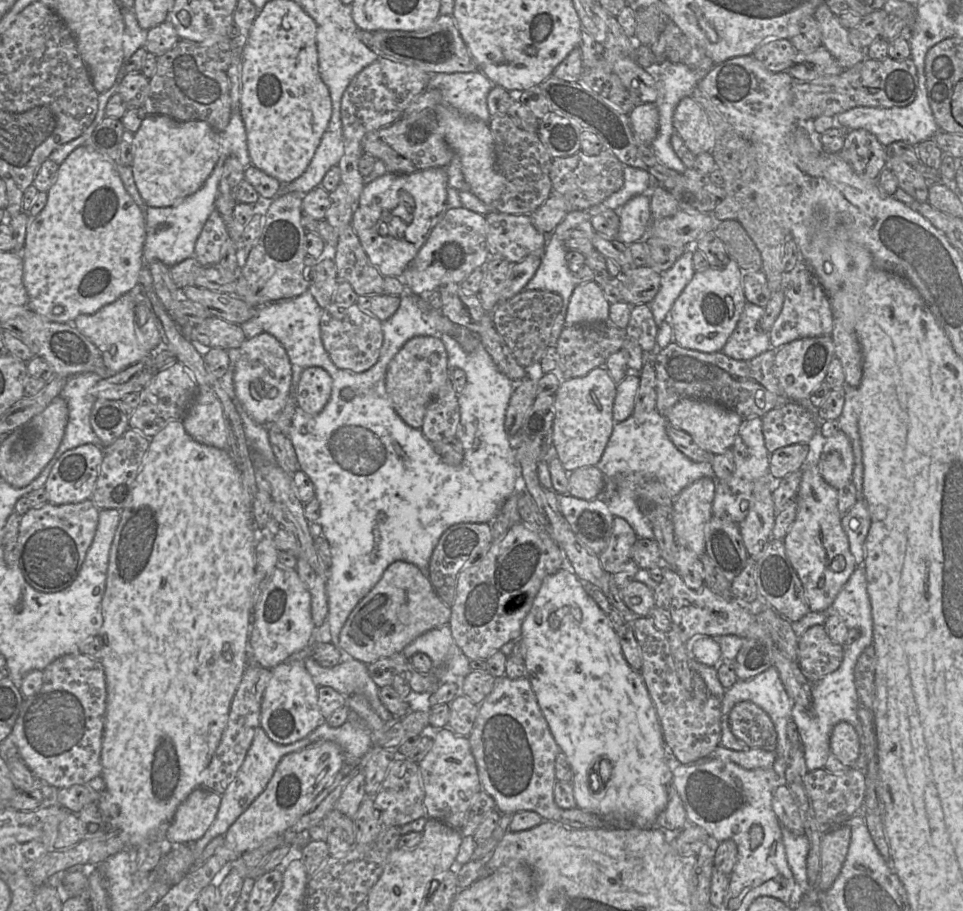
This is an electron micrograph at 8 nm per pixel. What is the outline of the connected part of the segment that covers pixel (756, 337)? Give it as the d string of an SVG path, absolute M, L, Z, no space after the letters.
M746 301L738 324L721 352L736 360L750 360L769 349L776 353L779 349L771 347L770 332L759 327L764 312L765 307Z

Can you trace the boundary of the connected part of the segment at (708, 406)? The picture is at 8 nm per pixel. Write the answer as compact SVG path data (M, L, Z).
M683 399L677 402L665 418L668 424L690 434L700 448L713 455L722 454L732 448L744 420L737 413L717 403L695 399Z

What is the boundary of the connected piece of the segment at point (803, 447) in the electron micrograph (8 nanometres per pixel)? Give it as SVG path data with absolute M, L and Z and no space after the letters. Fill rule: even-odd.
M798 443L777 449L770 455L770 474L776 480L803 470L804 463L809 454L807 443Z

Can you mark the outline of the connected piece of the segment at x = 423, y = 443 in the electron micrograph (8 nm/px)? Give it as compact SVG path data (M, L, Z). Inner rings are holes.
M309 290L303 294L287 299L278 300L273 303L269 303L261 306L257 309L257 313L254 317L248 321L239 324L247 338L255 337L263 332L267 332L273 335L279 340L279 342L285 348L292 366L292 381L291 381L291 394L294 394L297 404L297 387L302 373L305 369L311 366L322 367L325 369L332 378L332 391L331 396L324 407L324 409L316 414L310 415L303 411L299 406L296 407L292 424L289 430L289 438L295 448L295 452L298 458L300 469L306 473L314 484L315 497L320 504L320 515L315 523L319 524L322 529L322 534L329 543L331 551L331 565L327 571L327 596L328 596L328 617L327 622L324 622L319 628L315 627L313 643L332 643L336 647L339 645L340 632L346 623L347 618L357 606L357 604L371 591L371 589L379 582L383 573L389 565L395 561L406 561L417 566L422 572L427 574L429 568L429 562L432 553L439 542L439 539L443 533L450 527L460 523L491 523L495 517L500 513L500 510L504 502L518 490L520 479L517 478L517 462L514 455L514 451L510 445L510 438L506 434L504 428L504 421L506 416L506 410L514 390L514 384L507 376L499 371L496 364L482 348L477 348L474 352L466 352L460 346L460 344L452 337L454 335L455 323L450 321L446 316L442 314L440 310L432 308L426 296L420 296L413 294L409 291L405 291L401 297L400 305L397 311L387 320L381 323L383 331L383 344L380 351L380 356L377 362L367 371L356 373L353 371L347 371L336 367L331 361L327 351L324 348L321 334L320 334L320 320L323 309L316 302L315 298ZM416 336L436 336L442 340L446 352L447 363L450 370L460 368L466 373L466 384L463 390L458 393L458 403L460 408L460 421L457 427L455 437L458 438L463 446L464 458L460 465L451 466L444 463L439 455L434 451L432 444L426 439L421 429L412 428L407 425L393 408L392 402L386 391L386 371L390 361L397 354L397 352L403 347L403 345L411 338ZM345 387L350 387L355 391L355 397L352 400L346 401L341 397L341 391Z

